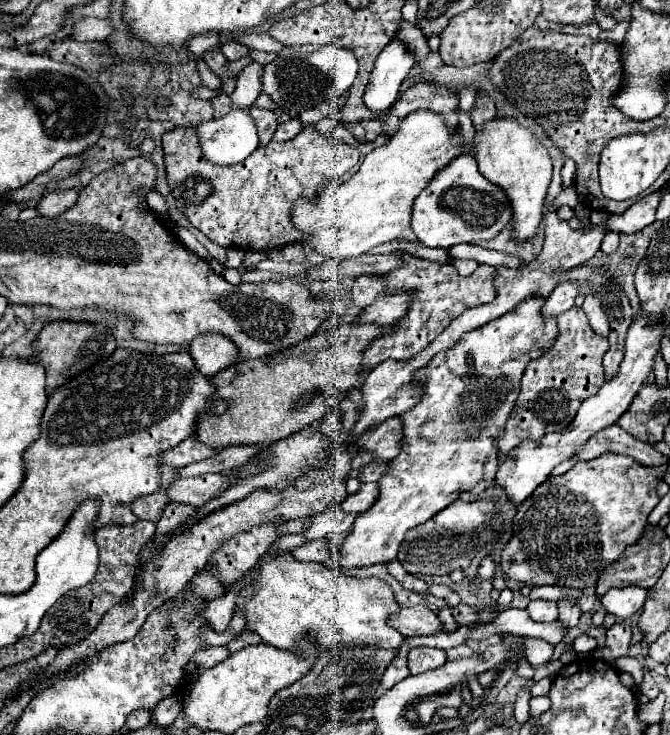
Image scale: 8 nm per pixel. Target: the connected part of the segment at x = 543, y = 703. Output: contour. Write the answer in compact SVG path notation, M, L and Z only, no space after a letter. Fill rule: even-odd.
M531 697L531 701L529 701L531 715L541 715L541 713L545 713L545 711L549 709L549 705L551 705L549 697Z

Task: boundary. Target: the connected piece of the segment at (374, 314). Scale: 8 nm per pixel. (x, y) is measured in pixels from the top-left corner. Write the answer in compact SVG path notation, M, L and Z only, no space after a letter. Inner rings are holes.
M403 293L395 297L381 297L375 305L361 311L353 319L353 325L365 325L365 323L373 323L377 327L393 325L397 317L403 317L403 313L407 313L407 301L411 299L403 297Z

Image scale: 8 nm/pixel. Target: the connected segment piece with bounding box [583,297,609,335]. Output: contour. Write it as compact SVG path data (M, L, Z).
M587 297L585 303L583 303L583 311L587 313L589 317L589 323L595 331L599 331L601 335L607 335L609 333L609 325L607 325L607 317L599 305L599 301L595 301L595 297Z

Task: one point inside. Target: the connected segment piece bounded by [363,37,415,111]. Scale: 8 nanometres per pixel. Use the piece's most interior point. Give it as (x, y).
(395, 61)

